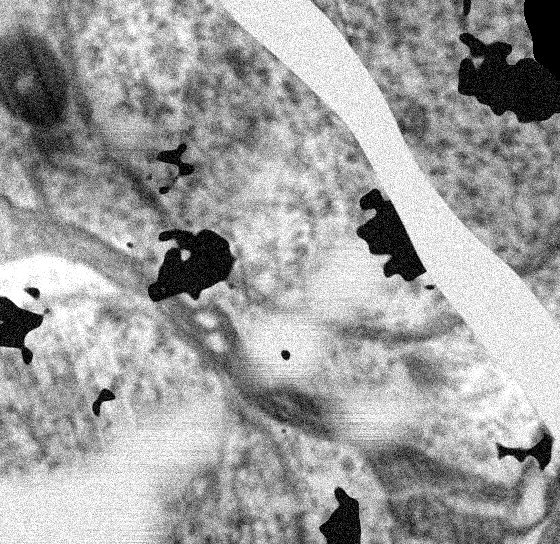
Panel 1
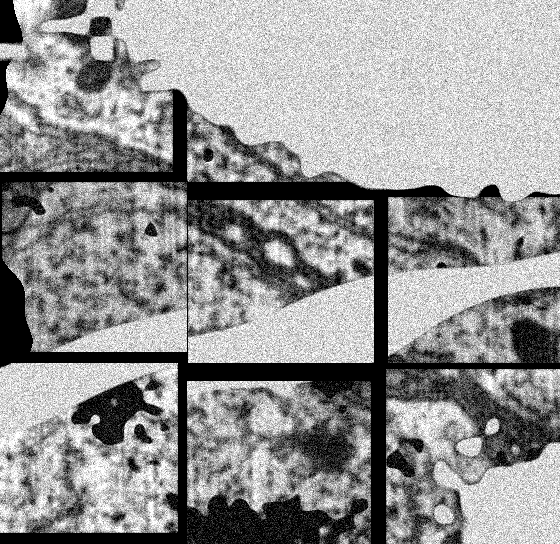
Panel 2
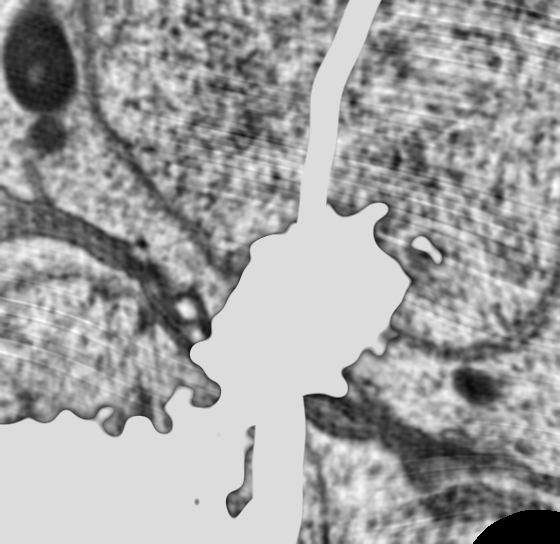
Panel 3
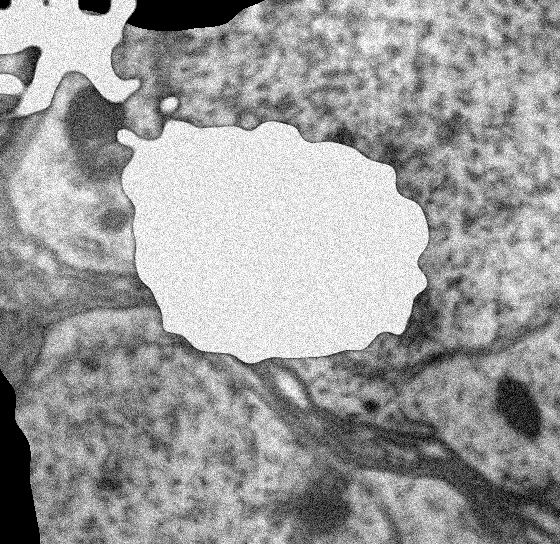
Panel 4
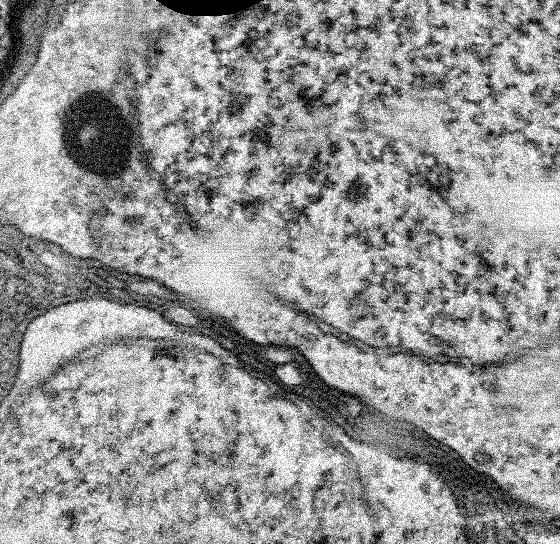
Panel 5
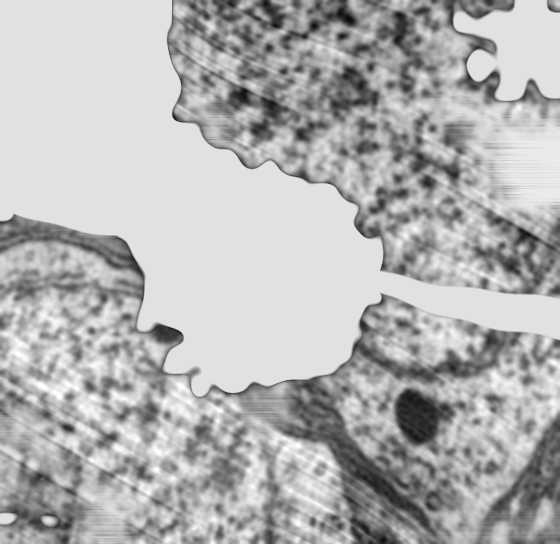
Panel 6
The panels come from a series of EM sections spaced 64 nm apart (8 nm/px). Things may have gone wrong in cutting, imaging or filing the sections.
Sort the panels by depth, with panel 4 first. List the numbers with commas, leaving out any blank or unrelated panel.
4, 2, 6, 3, 1, 5

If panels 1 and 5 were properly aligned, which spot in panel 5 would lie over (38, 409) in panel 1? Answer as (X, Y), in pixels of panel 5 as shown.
(80, 440)

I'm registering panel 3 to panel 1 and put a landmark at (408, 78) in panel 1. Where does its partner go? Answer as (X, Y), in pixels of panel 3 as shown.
(412, 110)

